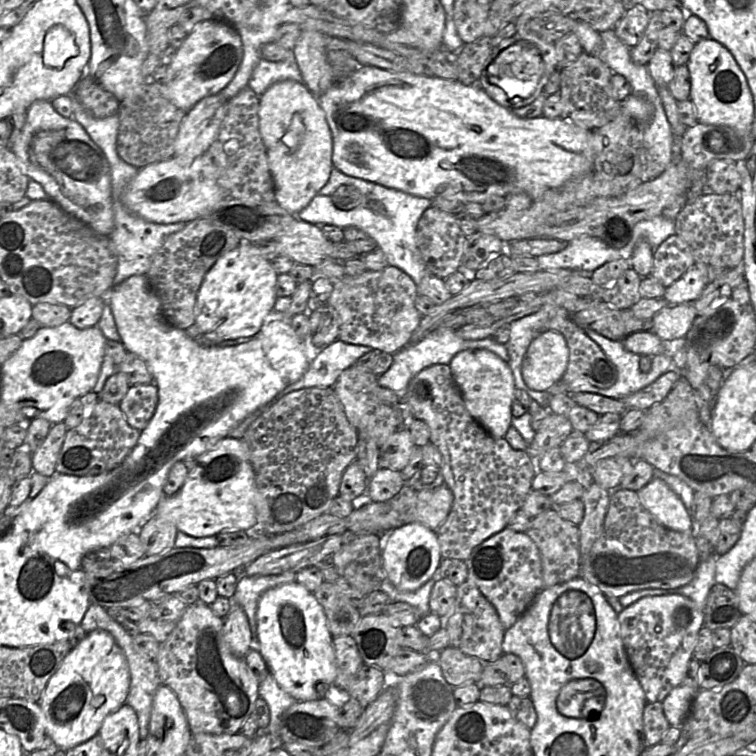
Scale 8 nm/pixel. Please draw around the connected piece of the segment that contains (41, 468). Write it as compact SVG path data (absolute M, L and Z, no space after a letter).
M63 422L52 425L42 445L32 453L33 471L47 477L56 474L58 455L67 431L68 428Z

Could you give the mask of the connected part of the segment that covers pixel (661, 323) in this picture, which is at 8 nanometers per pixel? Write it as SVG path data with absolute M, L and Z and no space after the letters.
M692 303L669 305L653 316L651 331L662 341L685 337L697 315Z

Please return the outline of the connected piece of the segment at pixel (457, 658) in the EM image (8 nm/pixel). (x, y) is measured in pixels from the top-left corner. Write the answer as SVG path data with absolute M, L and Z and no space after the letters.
M448 646L439 653L439 665L445 680L452 687L458 687L468 683L477 684L485 664L454 646Z

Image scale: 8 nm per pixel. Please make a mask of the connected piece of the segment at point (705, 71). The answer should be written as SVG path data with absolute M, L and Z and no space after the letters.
M707 37L694 44L686 62L690 75L690 97L698 122L750 129L754 123L753 96L744 73L732 53L720 42Z

